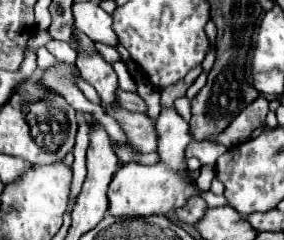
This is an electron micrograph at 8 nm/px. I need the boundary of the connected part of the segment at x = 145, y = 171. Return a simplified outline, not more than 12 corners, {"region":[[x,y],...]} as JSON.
{"region":[[157,119],[161,163],[123,163],[109,215],[147,217],[197,195],[185,175],[189,123]]}

